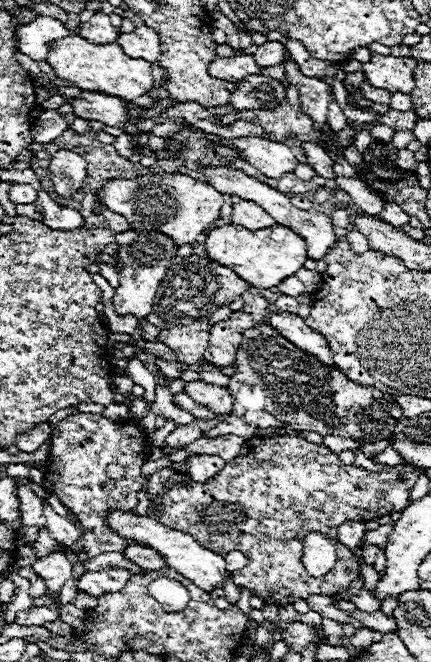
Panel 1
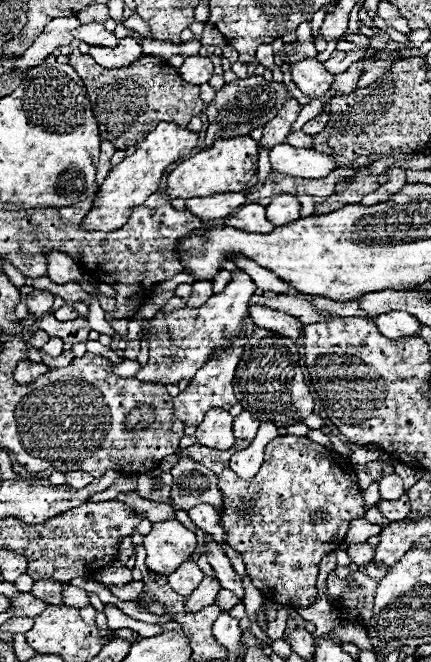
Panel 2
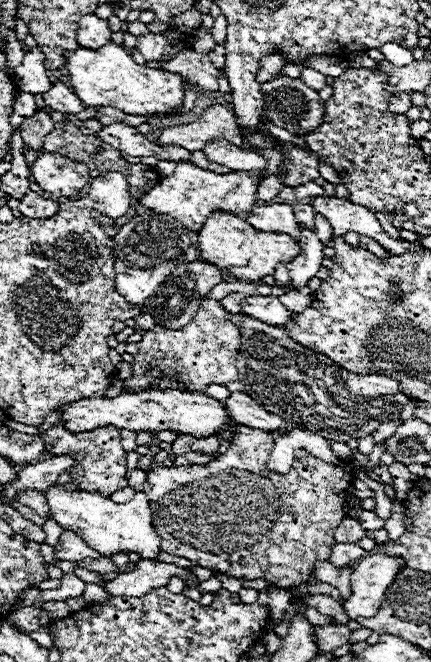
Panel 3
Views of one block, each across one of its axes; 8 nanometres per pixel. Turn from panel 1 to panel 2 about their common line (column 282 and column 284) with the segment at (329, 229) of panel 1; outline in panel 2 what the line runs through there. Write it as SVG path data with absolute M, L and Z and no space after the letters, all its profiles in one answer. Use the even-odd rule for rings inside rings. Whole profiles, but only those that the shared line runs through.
M278 194L272 204L266 206L266 218L274 226L286 226L300 218L300 202L290 194Z

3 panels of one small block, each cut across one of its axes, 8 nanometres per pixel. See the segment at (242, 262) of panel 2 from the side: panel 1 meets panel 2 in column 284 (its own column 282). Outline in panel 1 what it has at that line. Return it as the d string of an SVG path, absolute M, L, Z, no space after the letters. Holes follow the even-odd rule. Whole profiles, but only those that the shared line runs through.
M292 276L292 278L286 278L278 290L284 292L284 294L292 294L294 298L298 298L298 296L302 296L306 292L306 286L296 276Z

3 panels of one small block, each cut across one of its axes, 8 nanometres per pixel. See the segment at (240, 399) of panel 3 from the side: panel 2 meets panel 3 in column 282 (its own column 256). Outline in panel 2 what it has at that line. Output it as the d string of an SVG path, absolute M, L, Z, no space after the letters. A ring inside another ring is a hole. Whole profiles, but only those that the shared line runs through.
M244 410L234 418L234 436L240 440L254 440L258 426L260 426L260 420L256 420L250 412Z

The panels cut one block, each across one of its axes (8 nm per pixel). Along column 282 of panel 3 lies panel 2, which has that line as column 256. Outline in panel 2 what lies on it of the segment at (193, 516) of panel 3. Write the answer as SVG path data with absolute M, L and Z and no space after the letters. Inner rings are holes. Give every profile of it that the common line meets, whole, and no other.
M276 436L264 450L264 464L260 472L250 478L238 478L230 470L230 456L247 448L250 441L237 439L230 450L214 450L202 444L194 444L184 450L186 456L202 462L214 474L218 474L218 486L224 496L224 512L222 526L226 530L226 544L240 552L246 562L246 572L252 578L254 586L262 590L262 596L270 602L284 604L284 606L310 606L312 598L316 596L316 576L320 568L320 560L332 552L348 532L348 522L352 518L364 516L364 500L362 492L356 482L356 470L342 454L336 454L306 436ZM324 512L326 516L314 522L314 514Z

